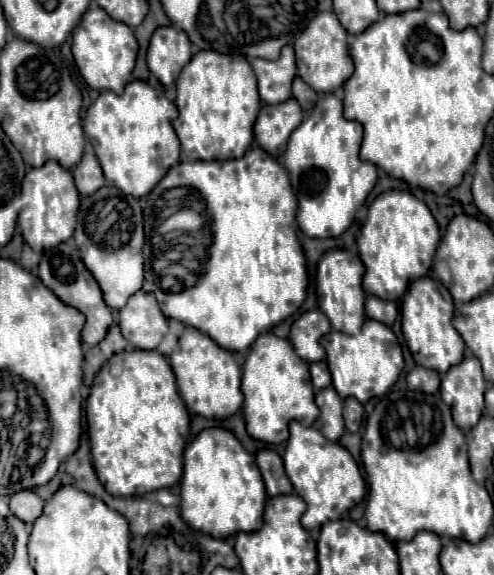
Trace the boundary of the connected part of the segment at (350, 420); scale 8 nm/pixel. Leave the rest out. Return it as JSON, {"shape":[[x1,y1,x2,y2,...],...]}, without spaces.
{"shape":[[347,397,343,401,343,417,345,417,345,429,347,431,359,431,363,421,363,405,355,401,353,397]]}

